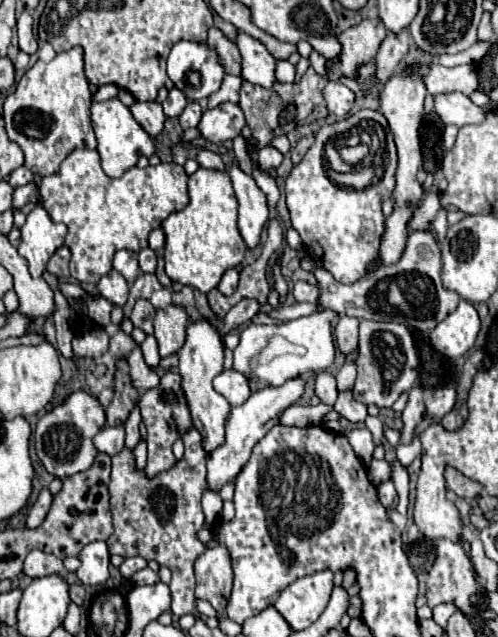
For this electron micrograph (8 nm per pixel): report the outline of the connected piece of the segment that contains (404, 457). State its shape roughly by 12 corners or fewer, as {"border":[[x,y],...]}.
{"border":[[418,439],[410,445],[400,445],[396,449],[402,467],[420,455],[422,447]]}

